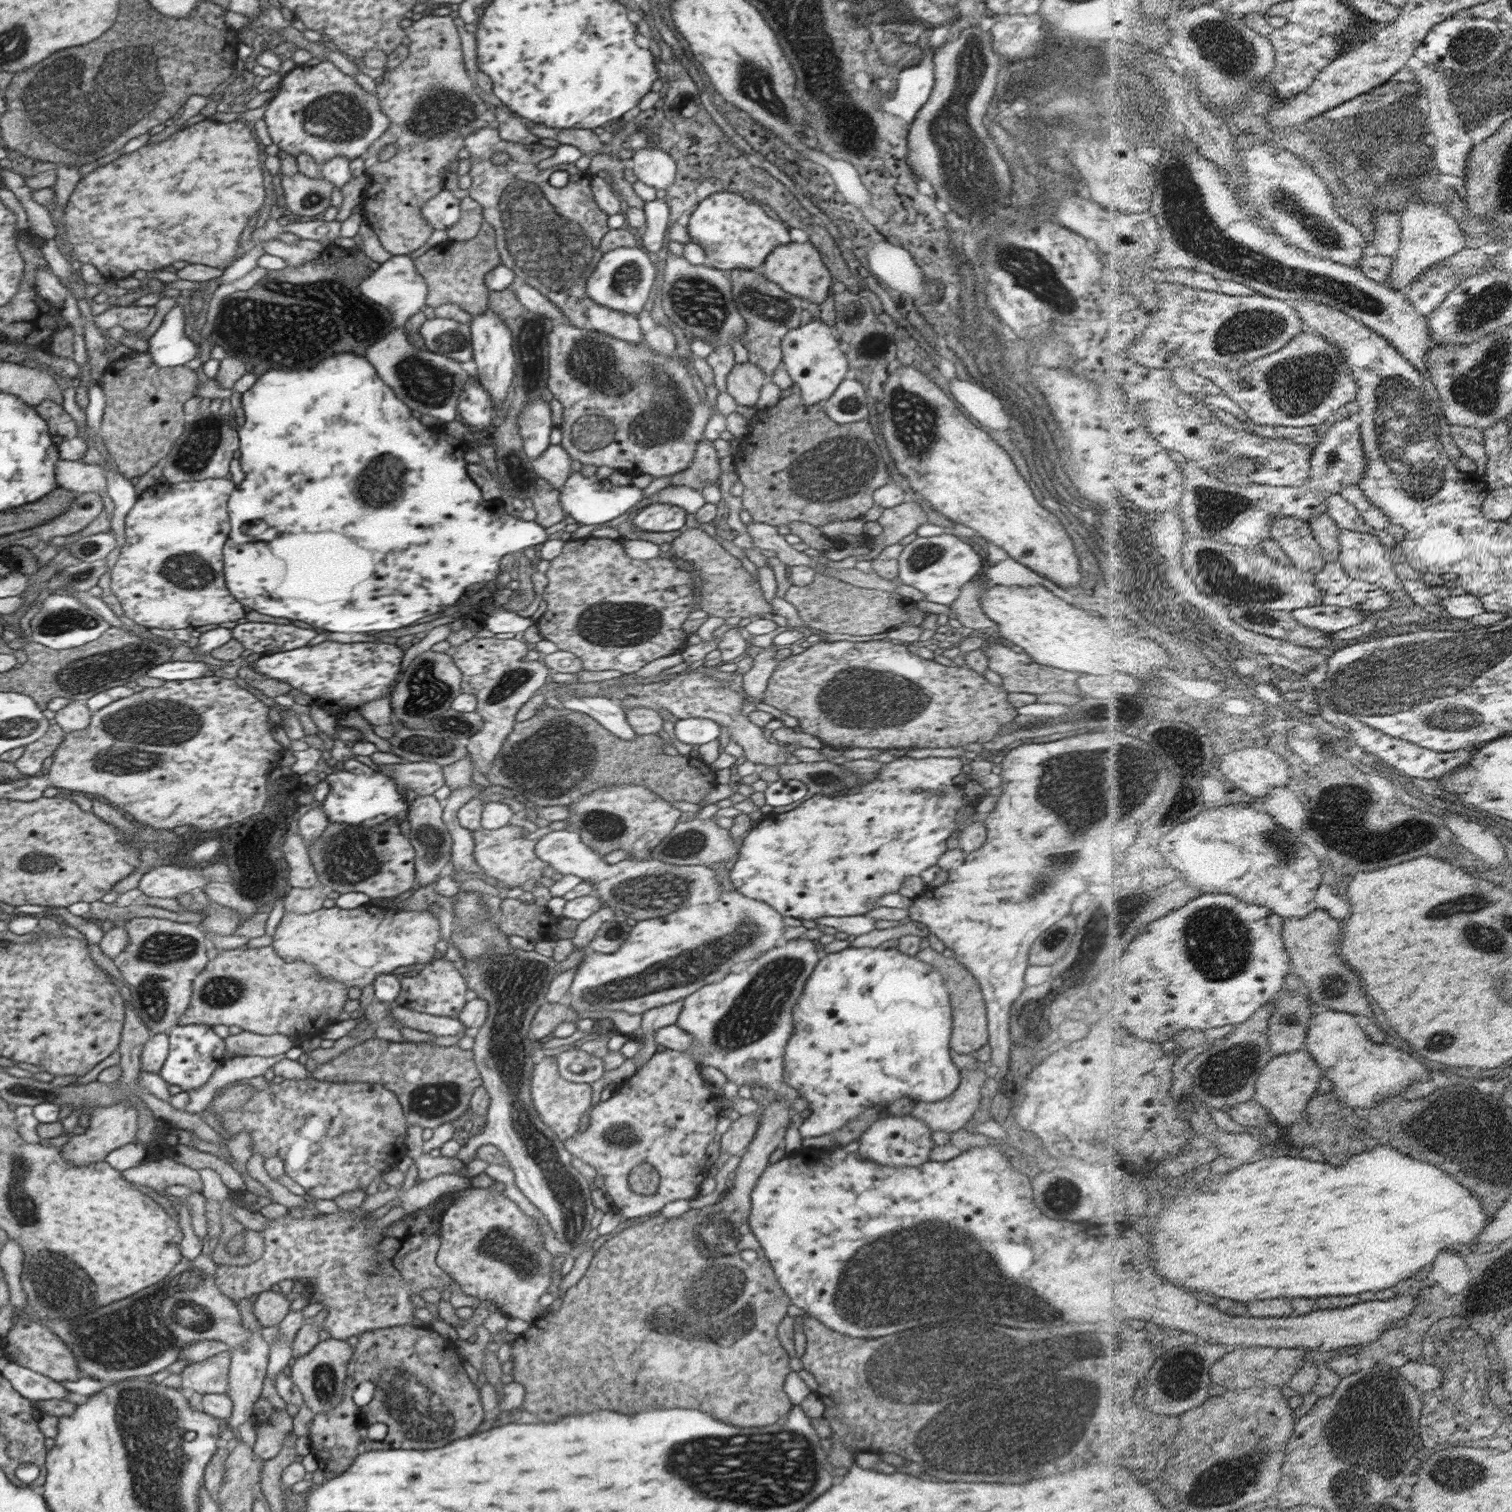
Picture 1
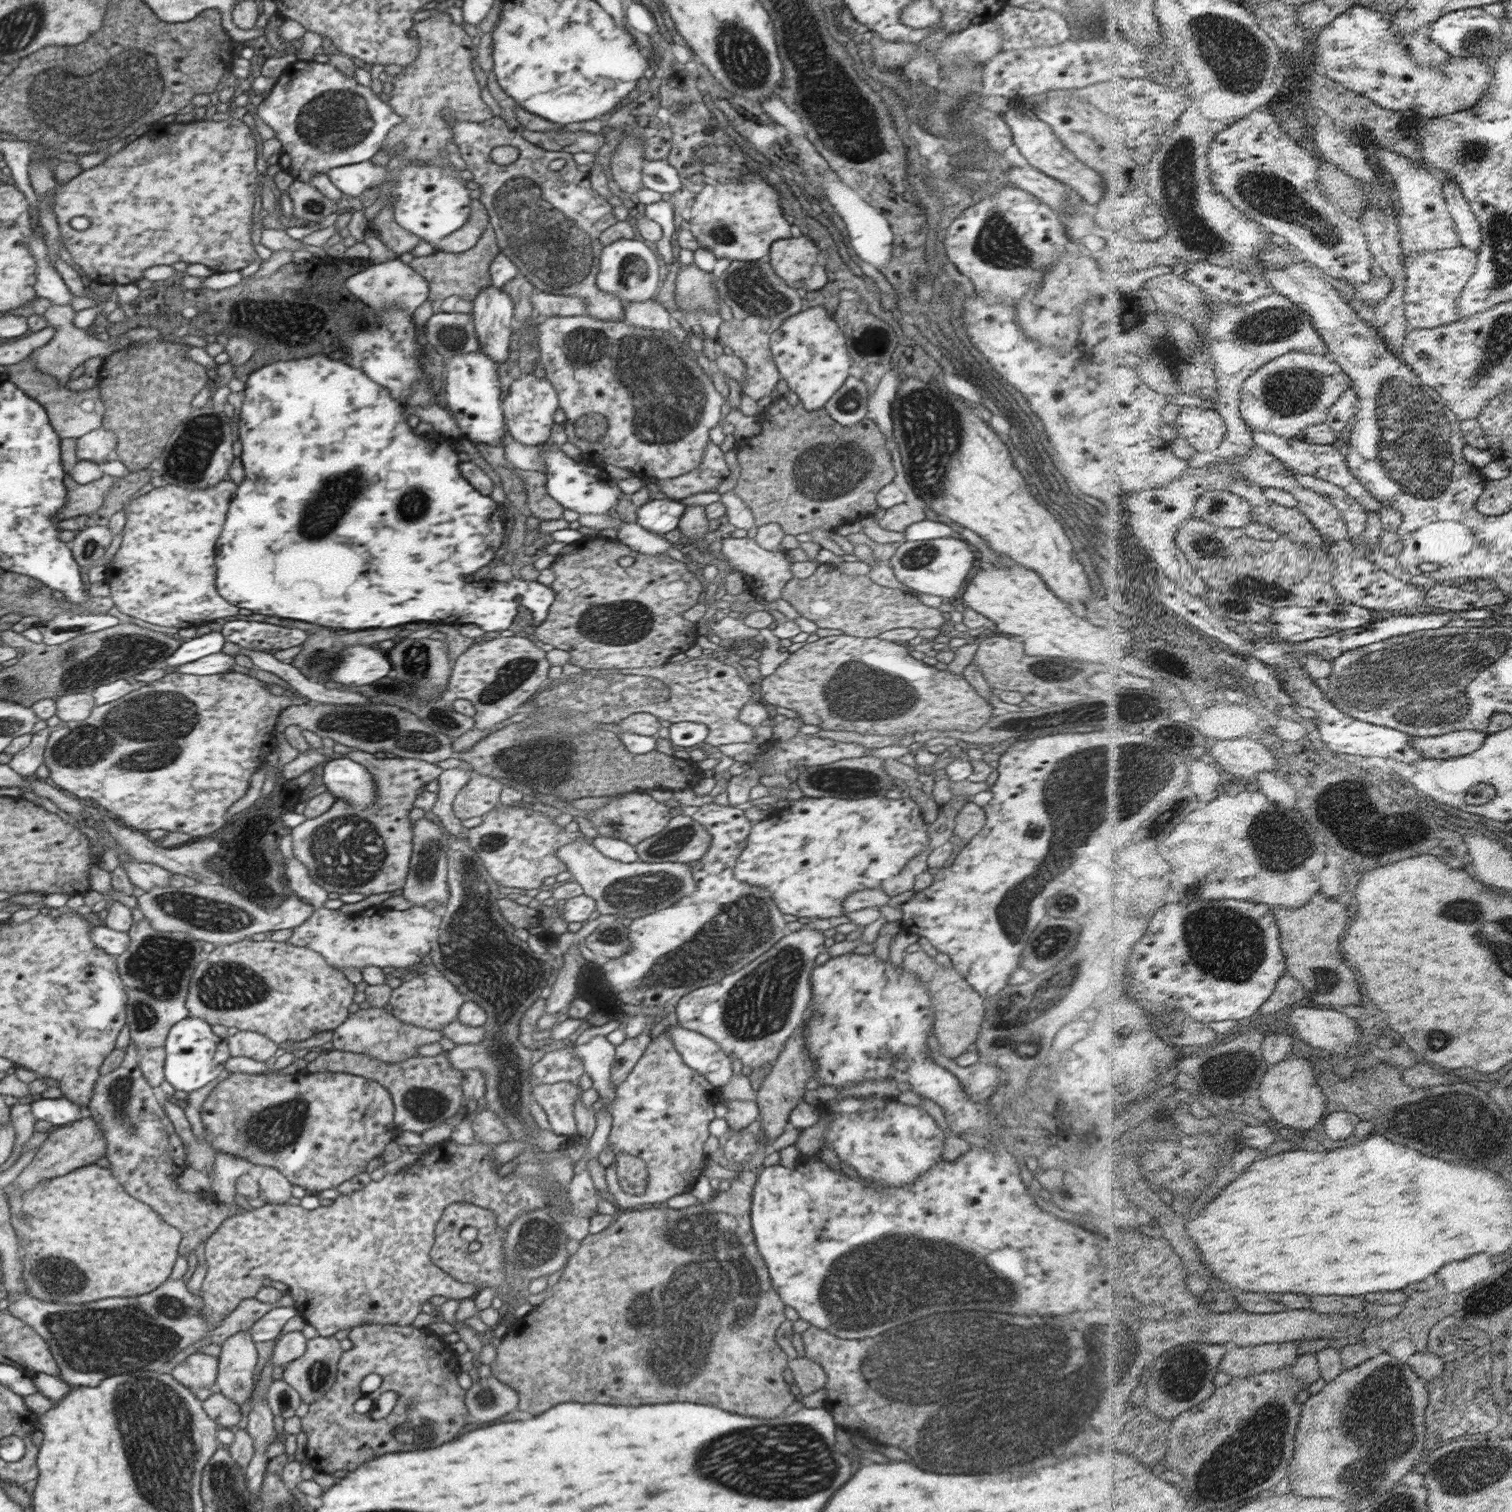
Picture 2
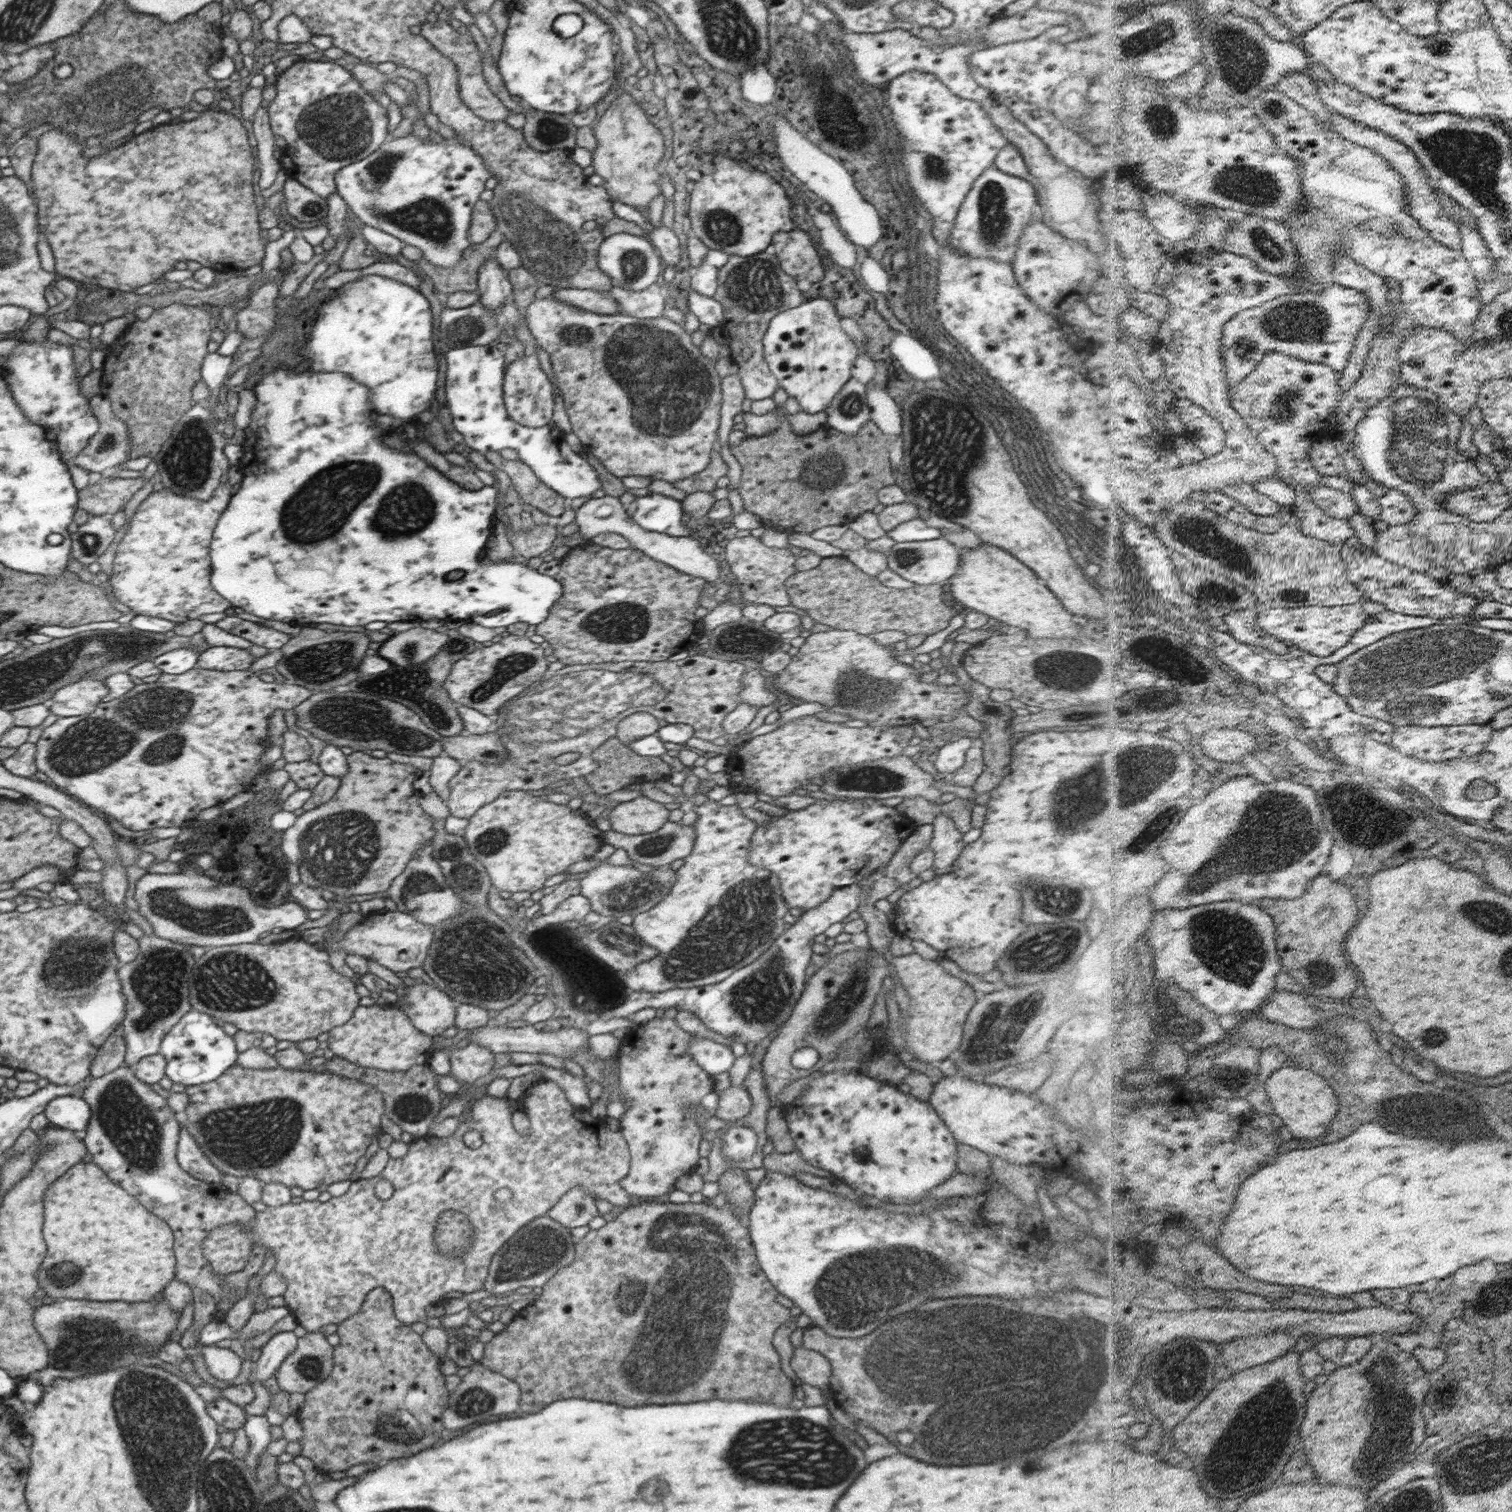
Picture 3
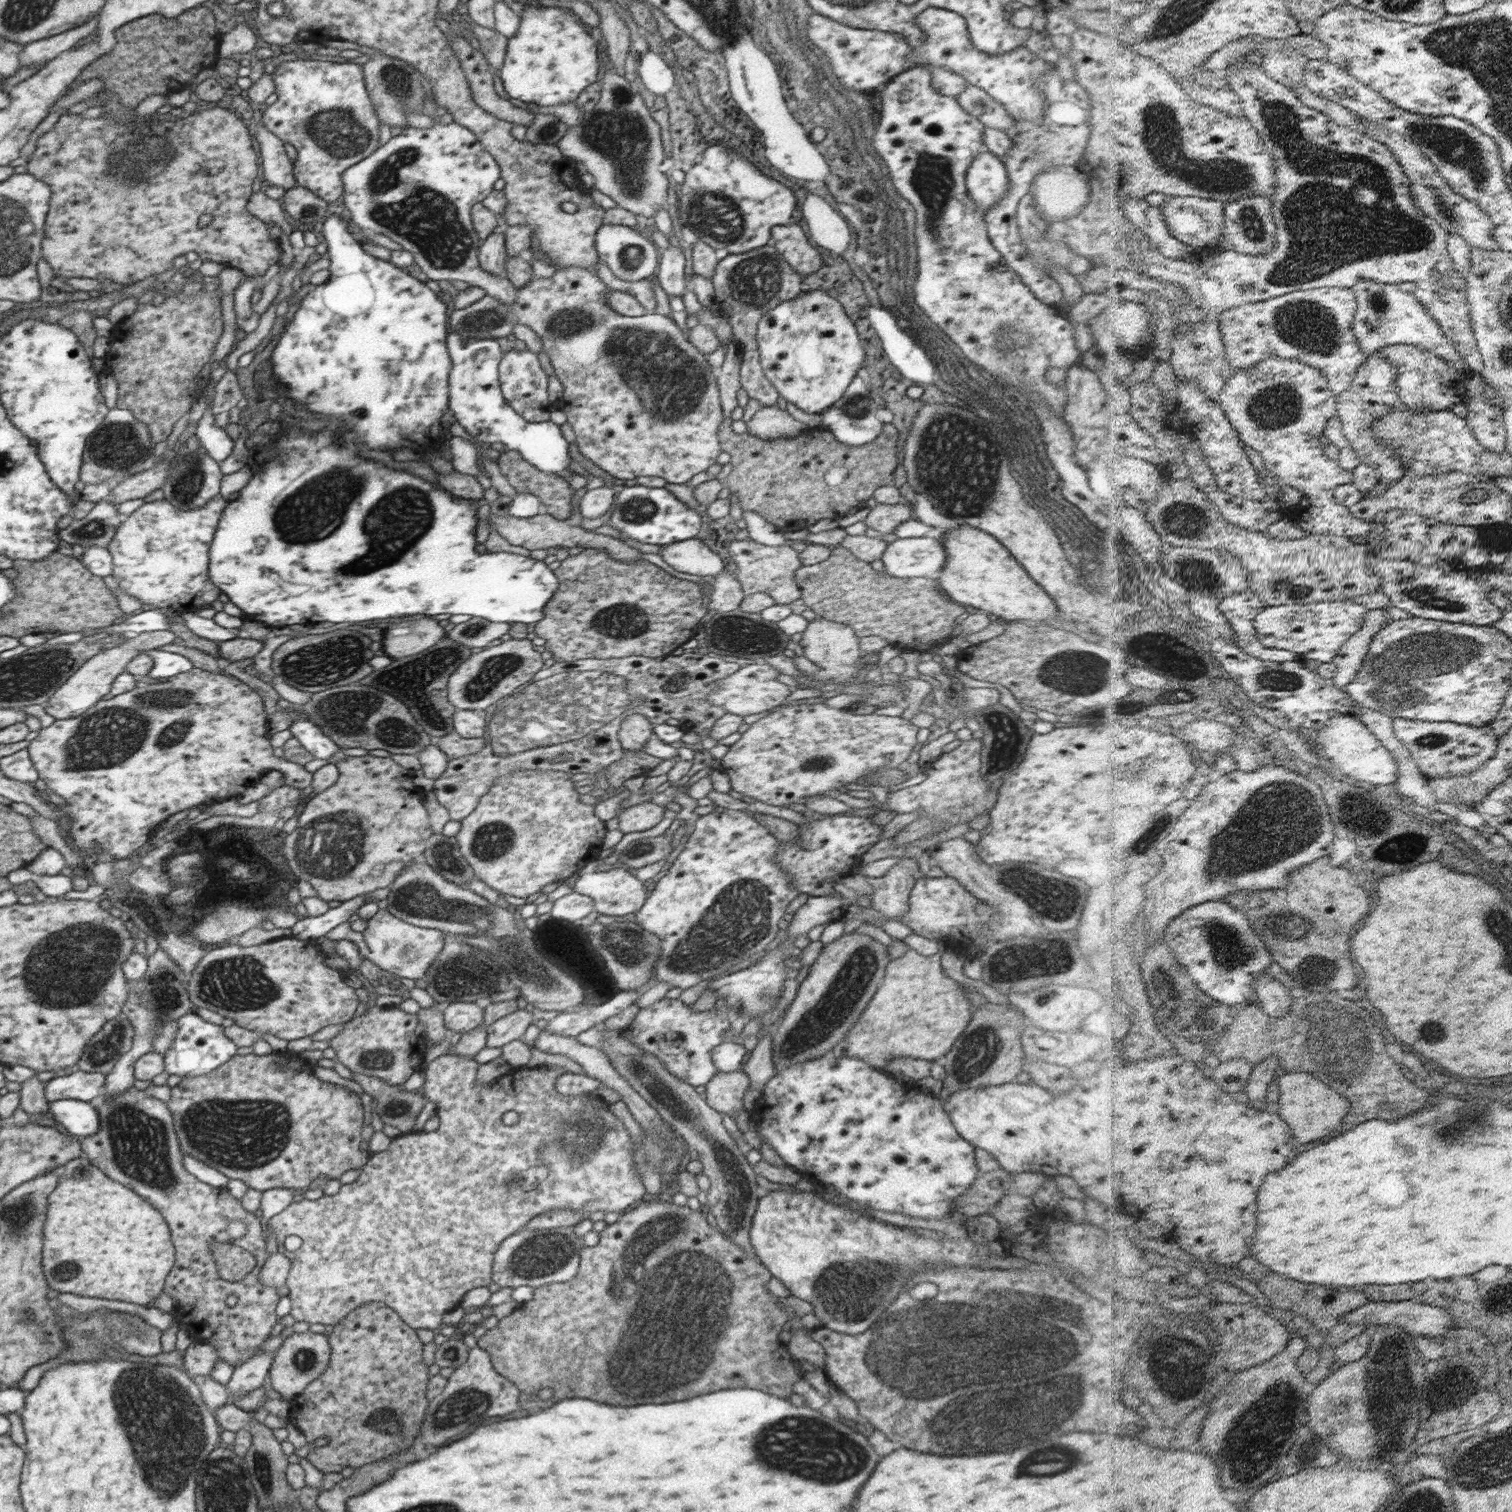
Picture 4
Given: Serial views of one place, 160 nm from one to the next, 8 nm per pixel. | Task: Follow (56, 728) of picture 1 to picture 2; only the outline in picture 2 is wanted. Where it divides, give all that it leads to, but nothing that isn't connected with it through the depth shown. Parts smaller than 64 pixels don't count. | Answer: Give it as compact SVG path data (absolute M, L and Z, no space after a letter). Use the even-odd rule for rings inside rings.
M47 727L32 735L30 745L13 756L10 768L19 776L34 778L36 771L44 763L44 750L52 730Z

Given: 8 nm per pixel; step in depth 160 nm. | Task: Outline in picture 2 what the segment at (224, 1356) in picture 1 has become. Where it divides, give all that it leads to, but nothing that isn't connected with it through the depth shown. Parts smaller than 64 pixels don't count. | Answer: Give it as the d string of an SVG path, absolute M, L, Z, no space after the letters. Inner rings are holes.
M204 1353L191 1354L186 1360L179 1362L171 1375L188 1389L194 1386L214 1388L218 1372L219 1358Z

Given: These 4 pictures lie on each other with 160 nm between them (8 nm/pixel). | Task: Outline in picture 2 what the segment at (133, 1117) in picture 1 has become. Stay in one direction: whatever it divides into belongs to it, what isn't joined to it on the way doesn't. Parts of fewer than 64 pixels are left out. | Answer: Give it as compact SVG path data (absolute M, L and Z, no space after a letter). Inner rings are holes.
M92 1116L77 1120L62 1127L56 1127L49 1133L48 1139L39 1146L38 1153L12 1183L20 1192L28 1192L41 1180L64 1178L72 1172L82 1170L83 1167L95 1163L106 1154L107 1140L99 1122Z

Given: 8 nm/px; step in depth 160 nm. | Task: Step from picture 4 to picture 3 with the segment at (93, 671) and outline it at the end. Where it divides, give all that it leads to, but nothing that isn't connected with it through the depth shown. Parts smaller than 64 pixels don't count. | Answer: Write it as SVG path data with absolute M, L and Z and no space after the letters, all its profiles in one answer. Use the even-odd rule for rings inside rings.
M84 677L56 690L53 697L44 703L53 714L59 717L72 717L95 712L107 694L108 689L103 680L92 681L89 677Z

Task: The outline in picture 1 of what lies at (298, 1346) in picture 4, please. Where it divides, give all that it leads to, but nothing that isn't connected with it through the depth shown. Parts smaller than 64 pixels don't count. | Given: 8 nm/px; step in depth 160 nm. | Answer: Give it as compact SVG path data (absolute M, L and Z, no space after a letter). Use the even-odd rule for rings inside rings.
M334 1338L320 1341L308 1354L296 1358L292 1364L291 1379L302 1393L304 1404L315 1414L328 1412L344 1400L346 1370L355 1348L347 1341Z

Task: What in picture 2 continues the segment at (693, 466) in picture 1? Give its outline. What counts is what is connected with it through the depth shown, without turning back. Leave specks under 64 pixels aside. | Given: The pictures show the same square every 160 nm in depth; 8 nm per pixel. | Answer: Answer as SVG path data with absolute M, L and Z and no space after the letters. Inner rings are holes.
M710 441L700 464L694 470L668 480L657 480L659 496L682 500L698 493L716 492L720 483L730 475L724 452L719 444Z

